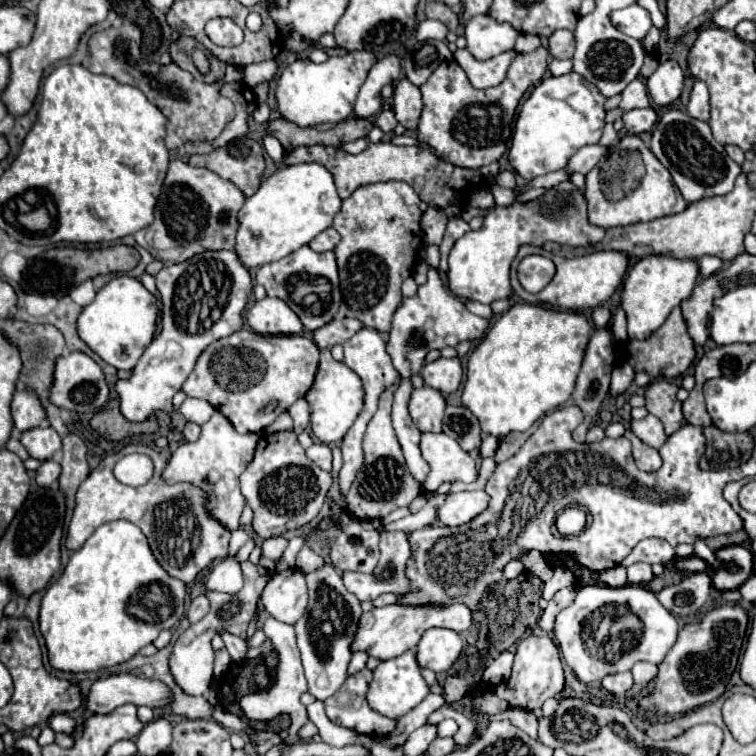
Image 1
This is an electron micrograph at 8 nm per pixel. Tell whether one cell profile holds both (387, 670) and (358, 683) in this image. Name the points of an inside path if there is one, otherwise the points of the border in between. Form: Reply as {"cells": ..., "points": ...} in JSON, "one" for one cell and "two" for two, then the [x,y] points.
{"cells":"two","points":[[373,670],[373,679],[369,684],[367,702],[380,715],[397,720]]}

